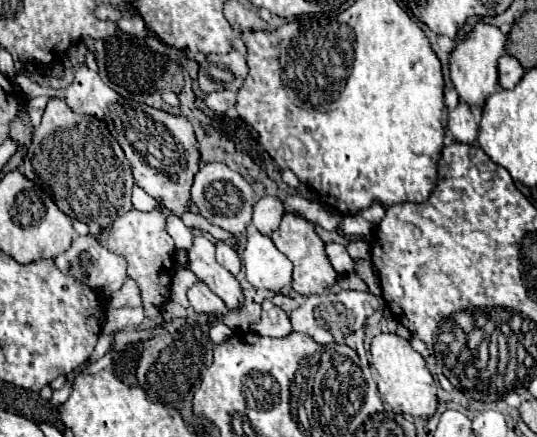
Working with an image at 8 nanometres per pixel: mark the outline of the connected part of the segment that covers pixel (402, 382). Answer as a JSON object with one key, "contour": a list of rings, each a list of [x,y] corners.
{"contour":[[[380,333],[372,339],[370,345],[370,355],[372,355],[372,365],[378,371],[378,391],[382,403],[392,407],[396,413],[410,415],[410,417],[432,417],[436,415],[438,409],[438,399],[436,399],[436,383],[426,369],[426,363],[420,353],[416,353],[410,343],[394,333]]]}

